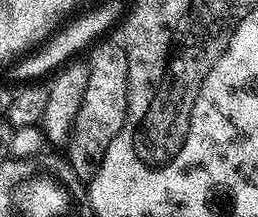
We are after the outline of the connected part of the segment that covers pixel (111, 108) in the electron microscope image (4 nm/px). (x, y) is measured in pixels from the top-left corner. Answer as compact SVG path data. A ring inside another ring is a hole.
M98 40L88 50L91 75L87 78L87 91L83 91L83 103L79 103L79 113L69 131L69 161L81 183L89 182L97 174L103 155L107 155L107 147L111 147L111 139L119 135L127 115L127 51L120 40L109 40Z

